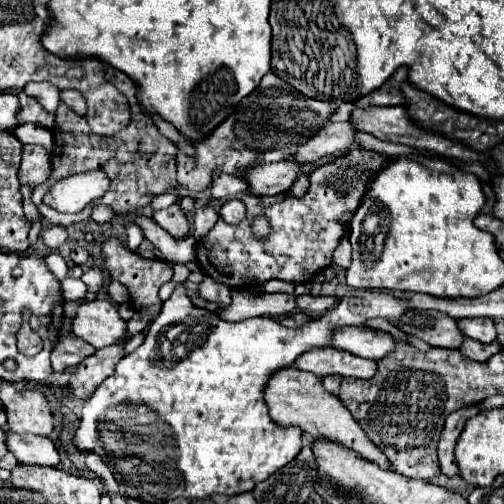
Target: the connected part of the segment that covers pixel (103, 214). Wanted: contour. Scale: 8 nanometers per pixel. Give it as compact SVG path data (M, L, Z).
M97 206L93 208L93 214L91 214L91 220L95 220L97 224L107 224L115 218L115 212L109 210L109 206Z

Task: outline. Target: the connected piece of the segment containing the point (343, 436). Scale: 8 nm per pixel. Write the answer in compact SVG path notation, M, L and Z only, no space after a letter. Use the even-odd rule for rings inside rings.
M295 366L281 368L273 372L271 378L267 380L263 390L263 400L269 408L269 416L273 422L281 426L299 426L303 432L309 432L313 438L319 436L335 438L335 442L343 442L343 446L351 446L355 452L363 454L363 458L371 458L373 462L379 462L385 470L391 470L391 466L387 466L387 458L383 458L383 454L379 454L379 450L371 446L367 434L363 434L361 426L355 422L355 418L351 418L351 412L339 402L339 398L323 390L319 376L311 372L301 372Z

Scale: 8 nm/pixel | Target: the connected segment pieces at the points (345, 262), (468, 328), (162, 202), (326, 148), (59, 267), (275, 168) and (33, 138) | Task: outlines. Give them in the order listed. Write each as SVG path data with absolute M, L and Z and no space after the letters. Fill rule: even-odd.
M343 238L343 242L333 252L333 266L347 270L349 264L351 264L351 244L347 238Z
M463 318L457 324L459 324L459 328L463 330L465 336L479 340L483 344L491 344L497 338L497 332L493 328L491 318Z
M167 192L167 194L163 194L163 196L157 196L157 198L151 202L151 208L153 208L153 210L167 208L167 206L171 206L173 202L177 202L177 196L175 196L175 192Z
M349 122L325 124L313 138L297 148L291 160L297 164L313 164L323 156L341 156L343 152L357 146L353 136L355 130L351 130Z
M49 254L49 256L45 256L45 262L47 262L47 266L49 266L49 270L57 276L57 280L63 280L65 276L67 276L67 262L59 256L59 254Z
M275 162L275 164L255 164L251 166L243 178L247 180L249 194L253 196L275 196L283 194L291 188L301 166L293 162Z
M33 123L19 124L19 128L15 128L13 132L23 144L41 144L46 148L52 148L54 144L53 134L50 130L39 128Z

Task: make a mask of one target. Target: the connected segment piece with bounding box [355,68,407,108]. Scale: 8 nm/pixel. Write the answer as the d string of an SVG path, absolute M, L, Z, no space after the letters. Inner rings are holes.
M399 68L381 88L373 90L367 96L361 96L355 106L357 108L367 108L367 106L401 106L403 104L403 94L401 94L401 84L407 80L407 68Z

